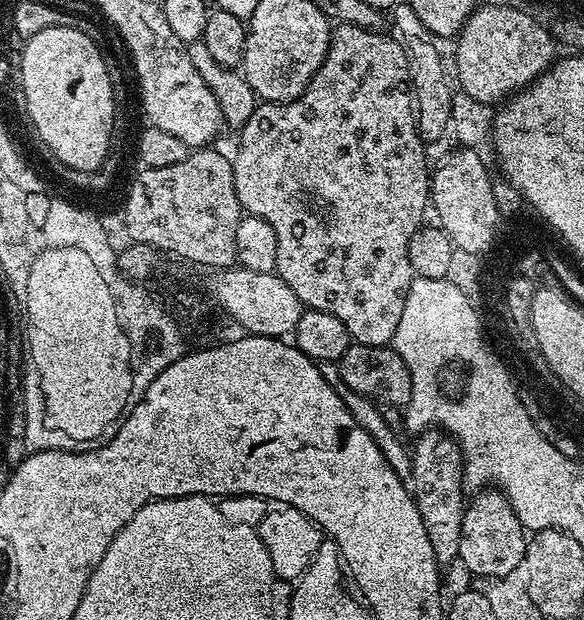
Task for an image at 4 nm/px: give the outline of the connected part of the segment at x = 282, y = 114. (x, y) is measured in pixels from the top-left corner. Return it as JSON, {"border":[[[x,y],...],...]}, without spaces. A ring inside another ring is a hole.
{"border":[[[339,23],[339,24],[338,24],[338,25],[337,25],[337,27],[335,27],[335,28],[334,28],[334,29],[333,29],[333,31],[331,31],[331,34],[330,34],[330,49],[329,49],[329,50],[328,50],[328,52],[327,52],[327,54],[326,54],[326,57],[325,57],[325,58],[324,58],[324,62],[323,62],[323,63],[322,63],[322,65],[321,65],[321,66],[320,66],[320,70],[316,70],[316,74],[315,74],[315,75],[314,75],[314,77],[313,77],[313,78],[312,78],[312,82],[308,82],[308,86],[307,86],[307,87],[306,87],[306,89],[305,89],[305,90],[304,90],[304,94],[300,94],[300,95],[299,95],[299,96],[298,96],[298,97],[297,97],[297,98],[295,98],[295,99],[294,99],[294,100],[288,100],[288,101],[286,101],[286,103],[284,103],[284,104],[271,104],[271,103],[269,103],[269,102],[262,102],[262,103],[259,103],[259,104],[258,104],[258,105],[257,105],[257,107],[255,107],[255,110],[254,110],[254,113],[253,113],[253,114],[252,114],[252,118],[248,118],[248,122],[247,122],[247,123],[246,123],[246,124],[245,124],[245,125],[244,125],[244,127],[242,127],[242,129],[240,129],[240,131],[239,131],[239,132],[238,132],[238,133],[237,133],[237,136],[238,136],[238,153],[236,153],[236,154],[235,154],[235,153],[233,153],[233,156],[232,156],[232,163],[233,163],[233,166],[234,166],[234,181],[235,181],[235,182],[236,182],[236,198],[237,198],[237,199],[238,199],[238,201],[239,201],[239,202],[240,202],[240,206],[241,206],[241,207],[242,207],[242,211],[243,211],[243,213],[245,213],[245,215],[248,215],[248,216],[255,216],[255,217],[256,217],[256,218],[264,218],[264,222],[268,222],[268,226],[272,226],[272,230],[276,230],[276,271],[277,271],[277,273],[278,273],[278,276],[279,276],[279,277],[280,277],[280,278],[281,278],[281,280],[283,280],[283,281],[284,281],[284,282],[288,282],[288,286],[292,286],[292,294],[296,294],[296,298],[300,298],[300,302],[301,302],[301,303],[302,303],[302,304],[303,304],[303,306],[305,306],[305,307],[306,307],[306,308],[307,308],[307,309],[311,309],[311,308],[315,308],[315,309],[316,309],[316,310],[320,310],[320,311],[321,311],[321,312],[331,312],[331,313],[332,313],[332,314],[333,314],[333,316],[335,316],[335,317],[336,317],[336,318],[340,318],[340,322],[344,322],[344,326],[345,326],[345,327],[346,327],[346,329],[347,329],[347,330],[348,330],[348,334],[349,334],[349,335],[350,335],[350,339],[351,339],[351,341],[354,341],[354,342],[357,342],[357,343],[360,343],[360,344],[384,344],[384,345],[389,345],[389,344],[390,344],[390,343],[391,343],[391,341],[393,341],[393,339],[394,339],[394,335],[395,335],[395,334],[396,334],[396,326],[397,326],[397,325],[398,325],[398,323],[399,323],[399,322],[400,322],[400,314],[404,314],[404,298],[405,298],[405,297],[406,297],[406,295],[407,295],[407,294],[408,294],[408,290],[409,290],[409,289],[410,289],[410,284],[411,284],[411,283],[412,283],[412,281],[414,281],[414,277],[415,277],[415,274],[414,274],[414,271],[413,271],[413,270],[412,270],[412,266],[411,266],[411,265],[410,265],[410,263],[409,263],[409,262],[408,262],[408,242],[409,242],[409,241],[410,241],[410,239],[411,239],[411,238],[412,238],[412,234],[416,234],[416,230],[417,230],[417,229],[418,229],[418,228],[420,228],[420,227],[423,227],[423,224],[424,224],[424,220],[422,220],[422,215],[424,215],[424,214],[425,214],[425,212],[426,212],[426,208],[427,208],[427,212],[428,212],[428,205],[429,205],[429,204],[430,204],[430,177],[431,177],[431,175],[432,175],[432,172],[431,172],[431,169],[430,169],[430,168],[429,168],[429,167],[428,167],[428,168],[427,168],[427,169],[426,169],[426,164],[428,164],[428,157],[427,157],[427,154],[426,154],[426,147],[425,147],[425,145],[424,145],[424,144],[423,144],[423,142],[422,142],[422,140],[421,140],[421,138],[420,138],[420,136],[419,136],[419,133],[418,133],[418,126],[417,126],[417,123],[416,123],[416,105],[415,105],[415,97],[414,97],[414,96],[413,96],[413,95],[412,95],[412,85],[411,85],[411,74],[410,74],[410,72],[409,72],[409,66],[408,66],[408,65],[407,65],[407,64],[406,64],[406,58],[405,58],[405,56],[404,56],[404,50],[402,50],[402,49],[401,49],[401,46],[400,46],[400,45],[398,45],[398,44],[397,44],[397,43],[396,43],[396,41],[394,41],[394,39],[393,39],[393,37],[392,37],[392,36],[391,36],[391,35],[390,35],[390,34],[387,34],[387,33],[386,33],[386,32],[385,32],[385,31],[383,31],[383,32],[373,32],[373,30],[371,30],[371,29],[362,29],[362,28],[361,28],[361,27],[360,27],[360,26],[356,26],[356,25],[352,25],[352,24],[346,24],[346,23]]]}

